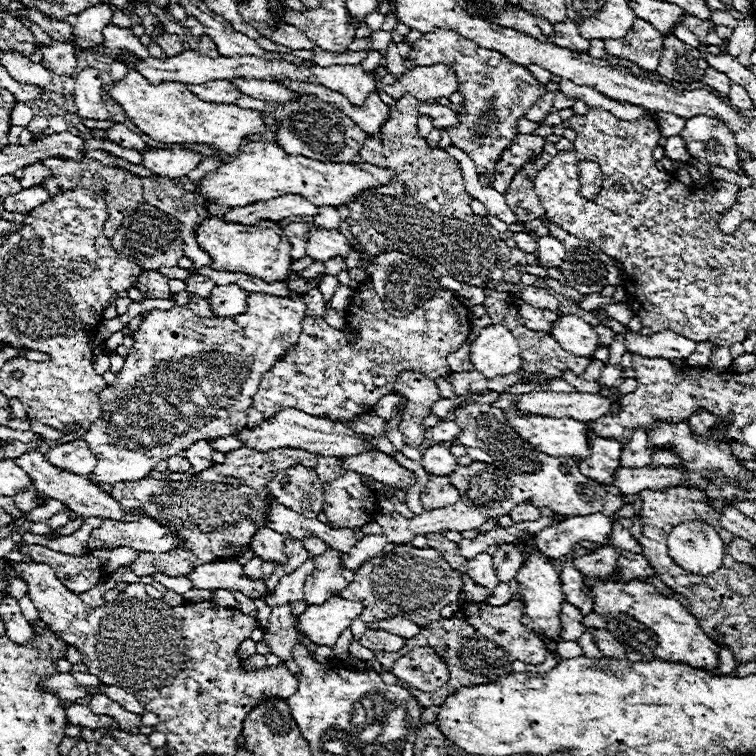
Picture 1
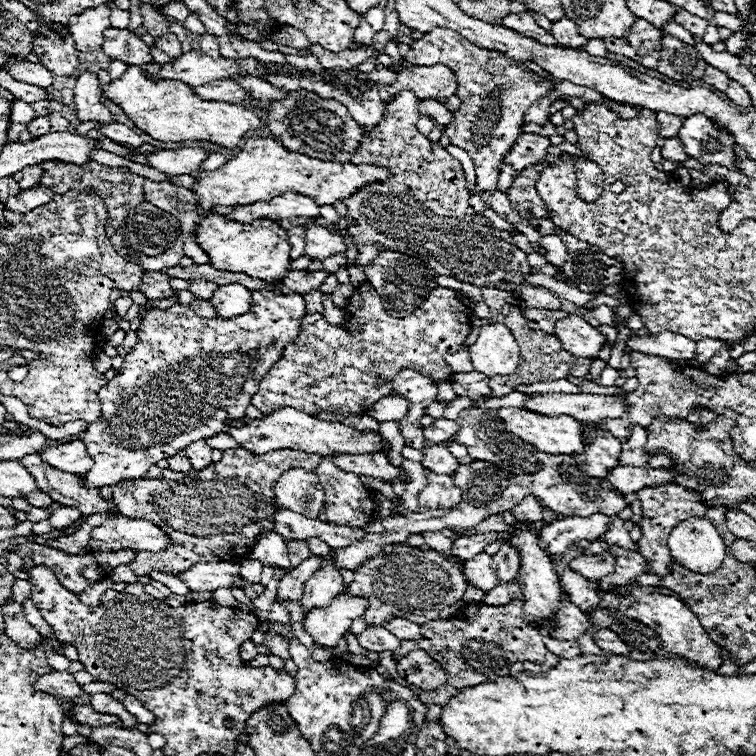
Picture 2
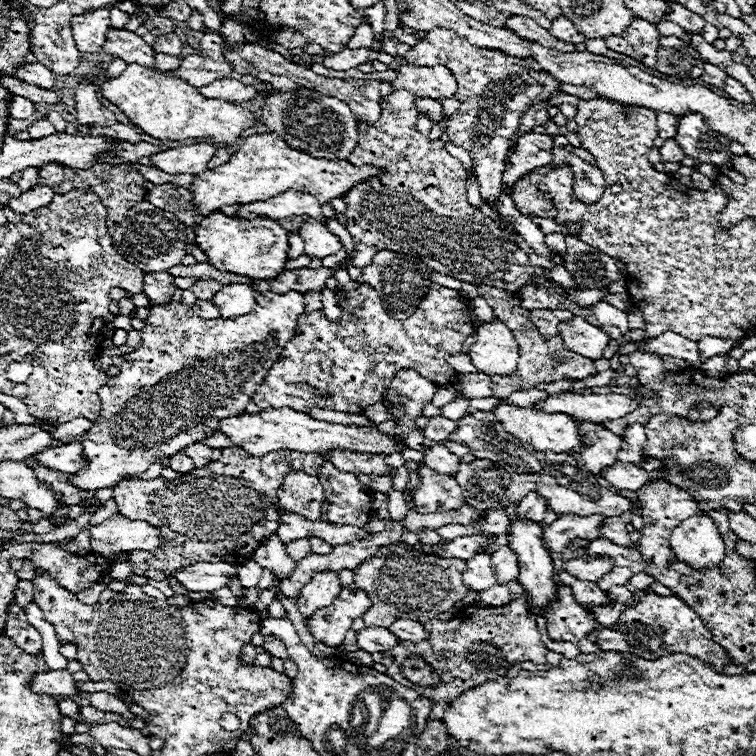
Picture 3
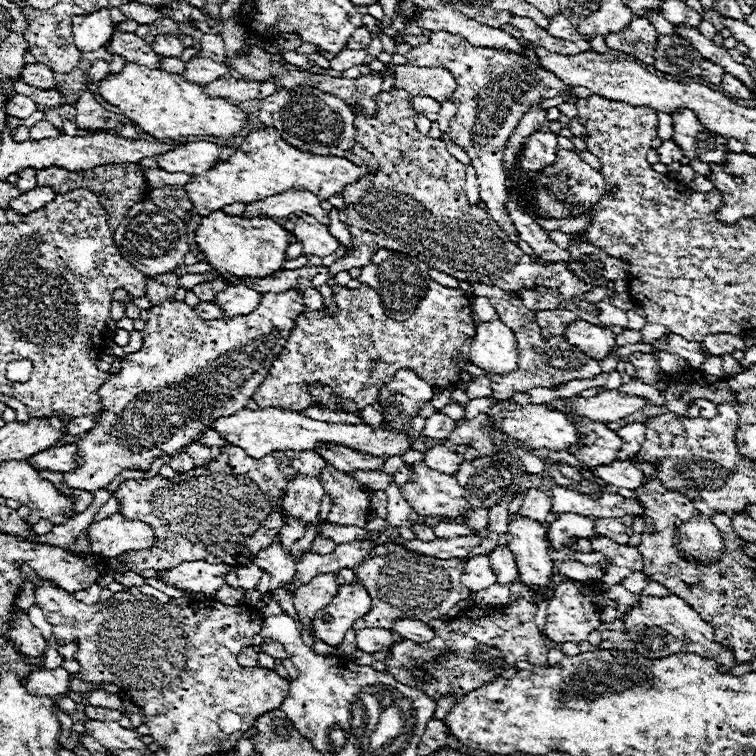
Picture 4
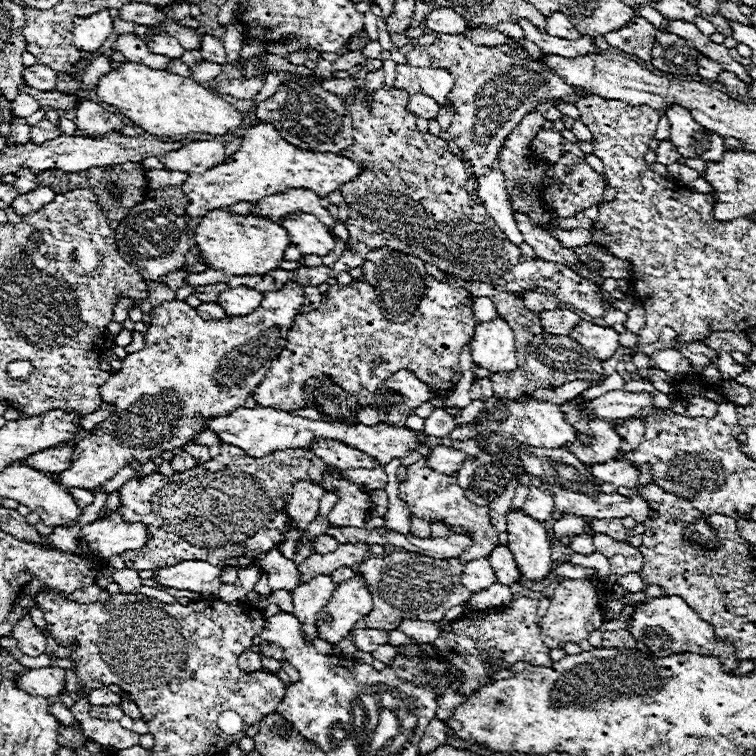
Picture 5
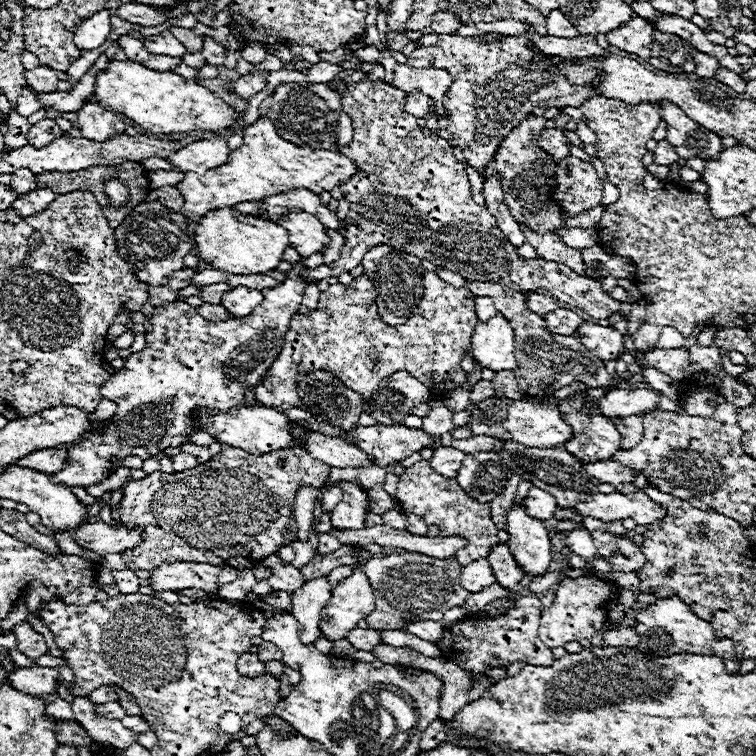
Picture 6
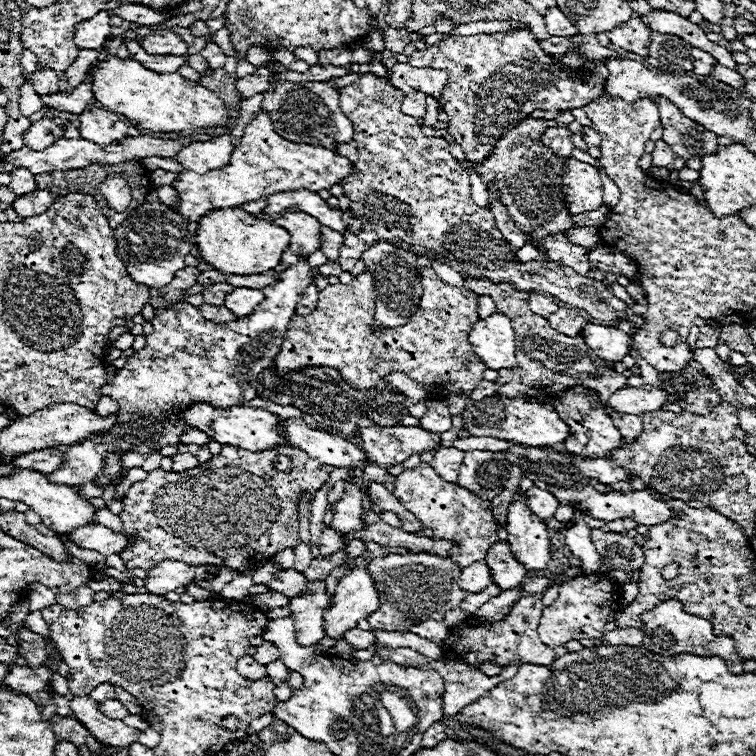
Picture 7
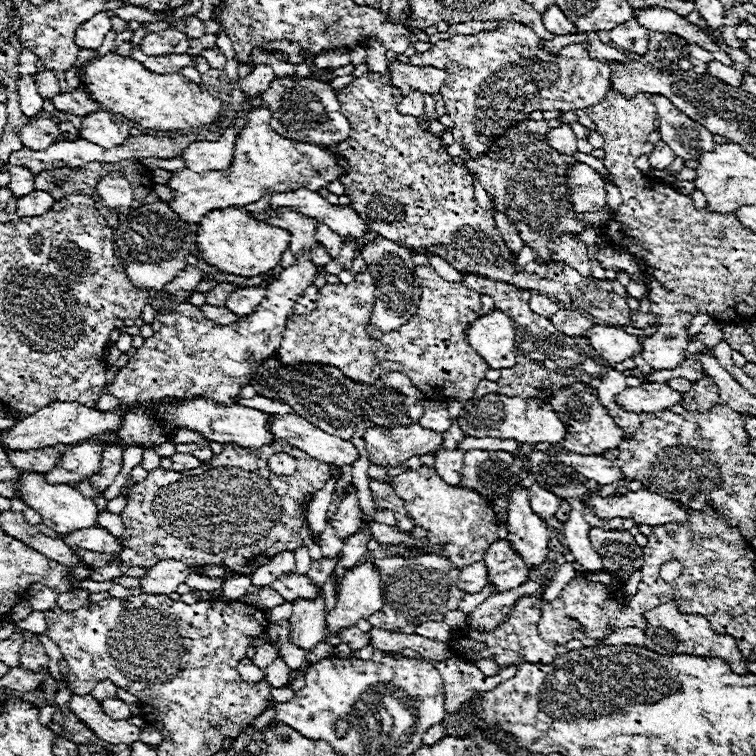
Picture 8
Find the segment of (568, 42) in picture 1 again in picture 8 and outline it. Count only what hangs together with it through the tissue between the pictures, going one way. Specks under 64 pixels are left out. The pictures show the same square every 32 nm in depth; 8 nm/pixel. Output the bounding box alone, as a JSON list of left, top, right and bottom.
[542,6,576,36]

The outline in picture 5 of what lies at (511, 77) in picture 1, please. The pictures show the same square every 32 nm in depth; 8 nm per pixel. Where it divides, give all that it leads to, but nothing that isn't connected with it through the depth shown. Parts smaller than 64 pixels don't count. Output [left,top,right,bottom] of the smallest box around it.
[406,34,582,246]

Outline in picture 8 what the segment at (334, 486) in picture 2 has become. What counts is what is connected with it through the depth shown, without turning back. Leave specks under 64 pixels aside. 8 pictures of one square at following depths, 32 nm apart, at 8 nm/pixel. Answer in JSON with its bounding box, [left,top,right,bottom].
[332,484,362,538]

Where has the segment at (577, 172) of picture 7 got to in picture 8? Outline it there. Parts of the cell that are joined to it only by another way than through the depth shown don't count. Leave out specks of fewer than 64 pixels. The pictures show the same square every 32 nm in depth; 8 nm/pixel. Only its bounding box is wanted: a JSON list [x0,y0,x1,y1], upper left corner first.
[566,162,606,212]

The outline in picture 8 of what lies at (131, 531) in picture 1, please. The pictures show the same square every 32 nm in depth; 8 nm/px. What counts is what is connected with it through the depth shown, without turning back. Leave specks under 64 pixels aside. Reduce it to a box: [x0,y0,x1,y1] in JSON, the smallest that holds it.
[62,526,124,554]

